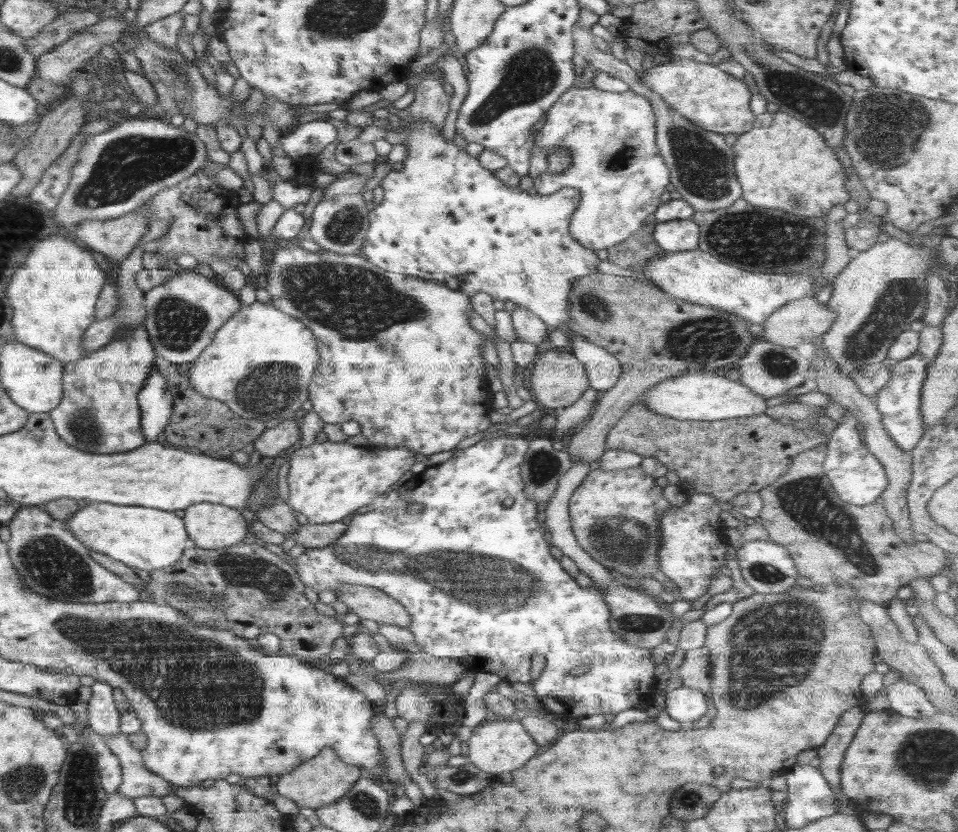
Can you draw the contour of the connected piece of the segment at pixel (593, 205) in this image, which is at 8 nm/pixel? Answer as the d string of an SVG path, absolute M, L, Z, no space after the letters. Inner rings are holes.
M592 86L572 87L546 112L546 122L535 134L534 148L529 160L529 172L533 187L539 195L550 195L561 188L574 188L580 194L579 204L569 223L570 235L585 248L597 251L610 249L637 232L644 220L653 214L664 198L670 182L670 171L658 150L655 136L655 114L647 97L630 90L604 92ZM552 147L568 147L572 153L572 166L562 172L547 172L543 167L549 160Z

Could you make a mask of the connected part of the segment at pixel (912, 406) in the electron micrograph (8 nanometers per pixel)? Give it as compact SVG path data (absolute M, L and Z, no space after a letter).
M916 352L906 360L891 366L890 371L892 371L892 378L888 380L888 384L884 388L881 388L880 392L875 396L874 402L882 416L884 430L890 434L890 438L902 450L911 452L926 431L924 430L922 415L920 415L920 392L927 376L927 363Z

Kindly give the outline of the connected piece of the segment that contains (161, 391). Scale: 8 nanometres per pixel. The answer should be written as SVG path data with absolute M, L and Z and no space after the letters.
M154 366L142 391L138 392L142 407L142 432L146 442L154 442L164 432L172 415L173 398L166 384L166 377Z

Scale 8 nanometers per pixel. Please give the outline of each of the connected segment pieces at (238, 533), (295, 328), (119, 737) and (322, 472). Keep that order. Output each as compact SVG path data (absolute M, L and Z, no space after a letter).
M200 502L184 512L182 520L190 543L198 548L228 548L248 536L247 514L239 509Z
M256 301L241 307L216 330L211 344L190 363L185 376L198 394L226 403L242 420L261 420L268 424L286 419L294 420L298 409L309 399L310 379L318 365L317 346L314 334L300 320L292 318L275 306Z
M120 732L112 737L101 737L96 734L96 737L97 740L104 740L121 764L122 780L118 793L132 798L163 797L170 795L170 792L174 792L174 788L178 787L144 766L141 752L133 748L127 734Z
M346 441L315 442L310 446L293 450L289 464L288 476L286 476L290 488L288 504L290 508L304 514L309 521L316 524L340 521L348 514L357 514L368 509L374 499L396 487L404 474L419 469L414 452L406 447L378 449L372 445L359 447Z

